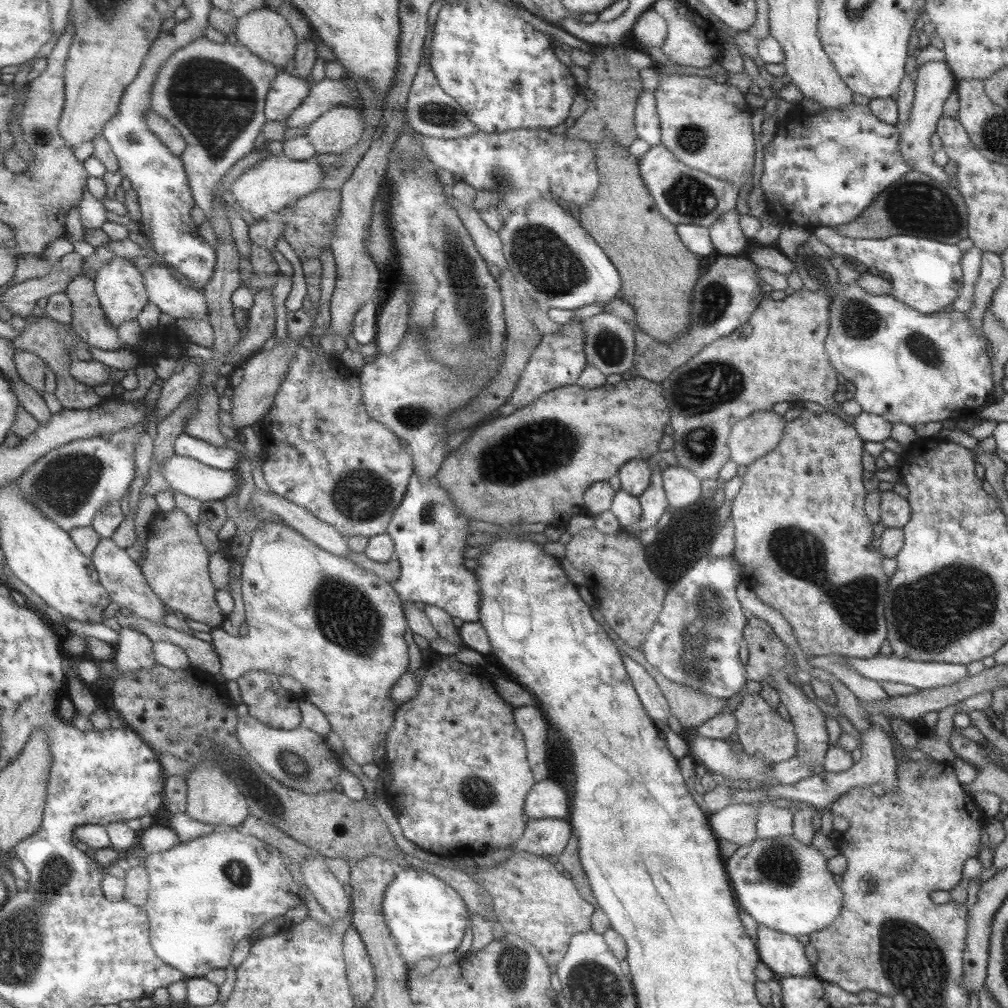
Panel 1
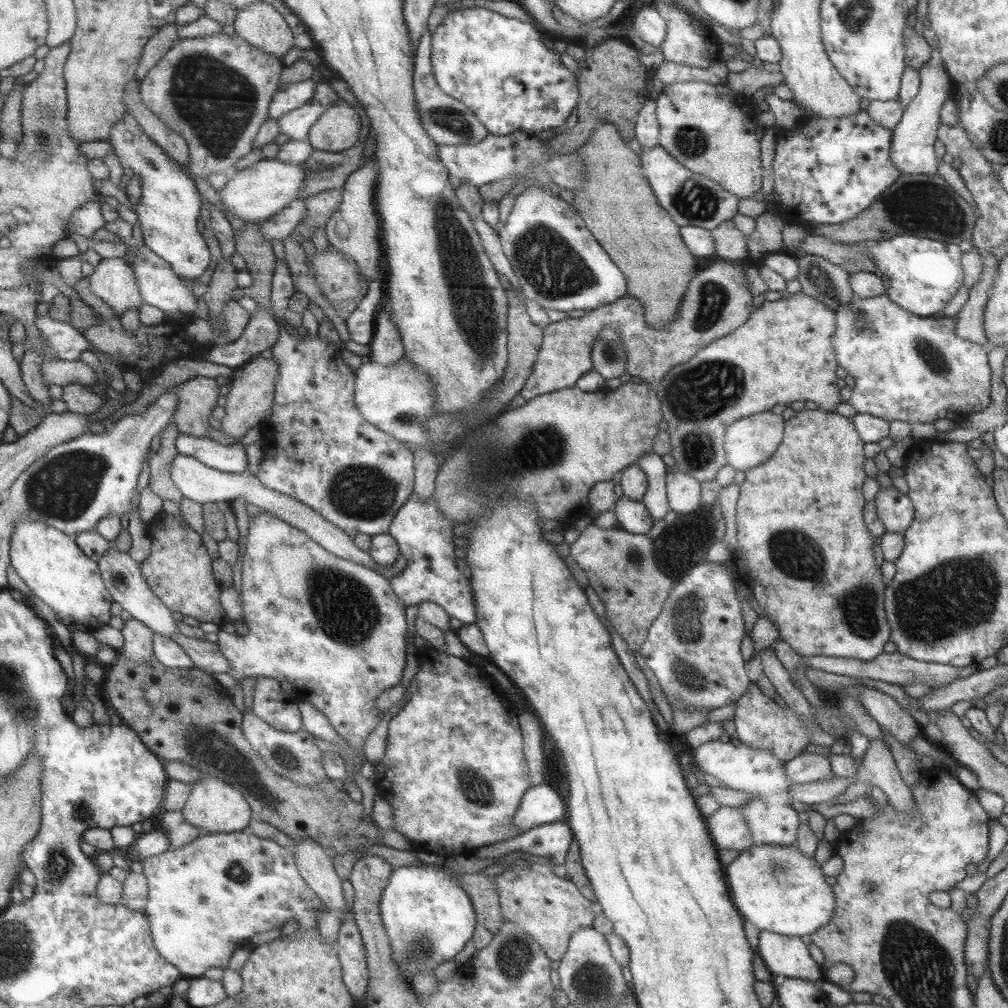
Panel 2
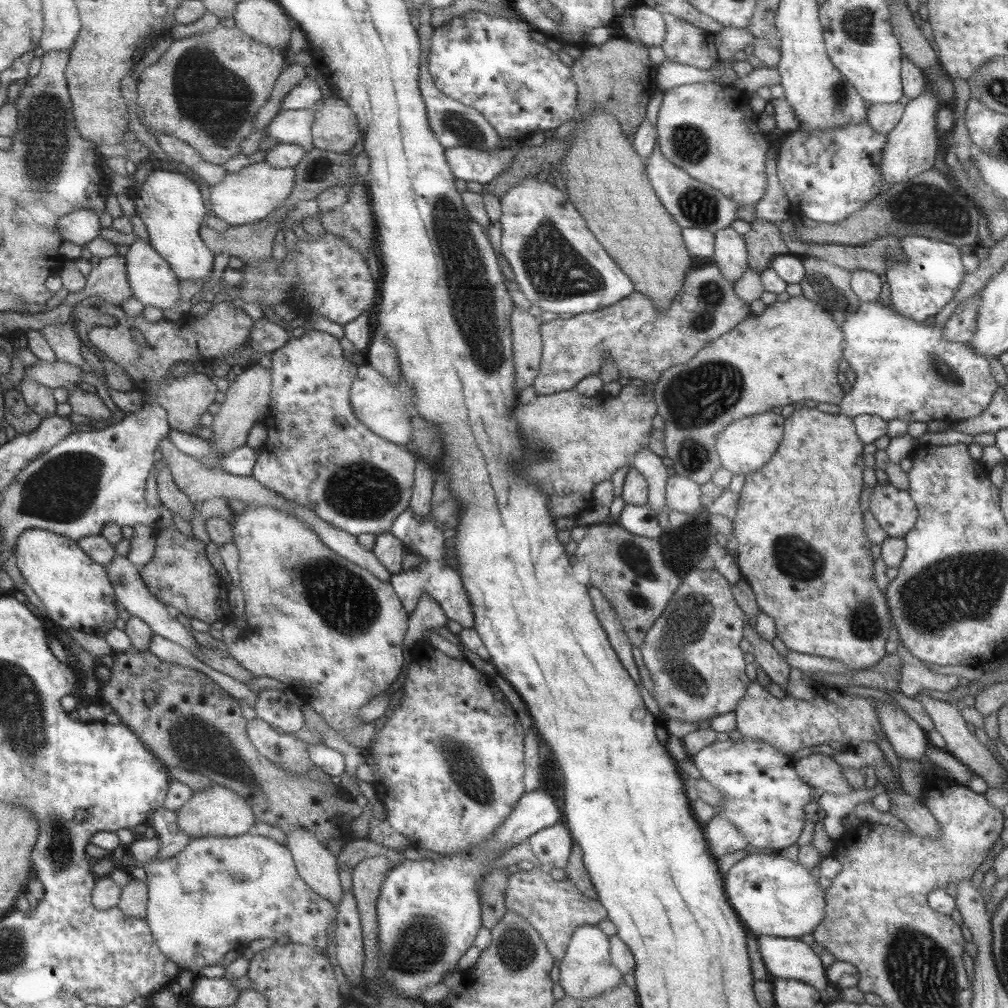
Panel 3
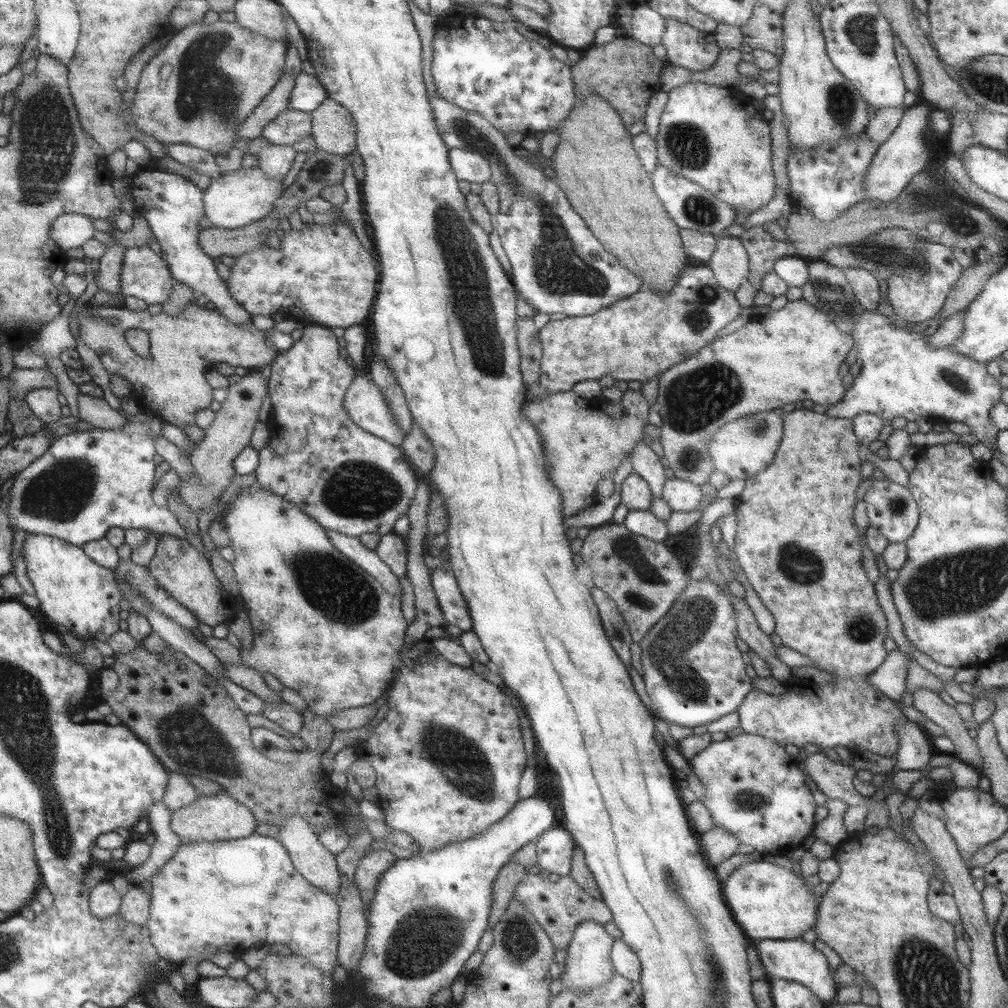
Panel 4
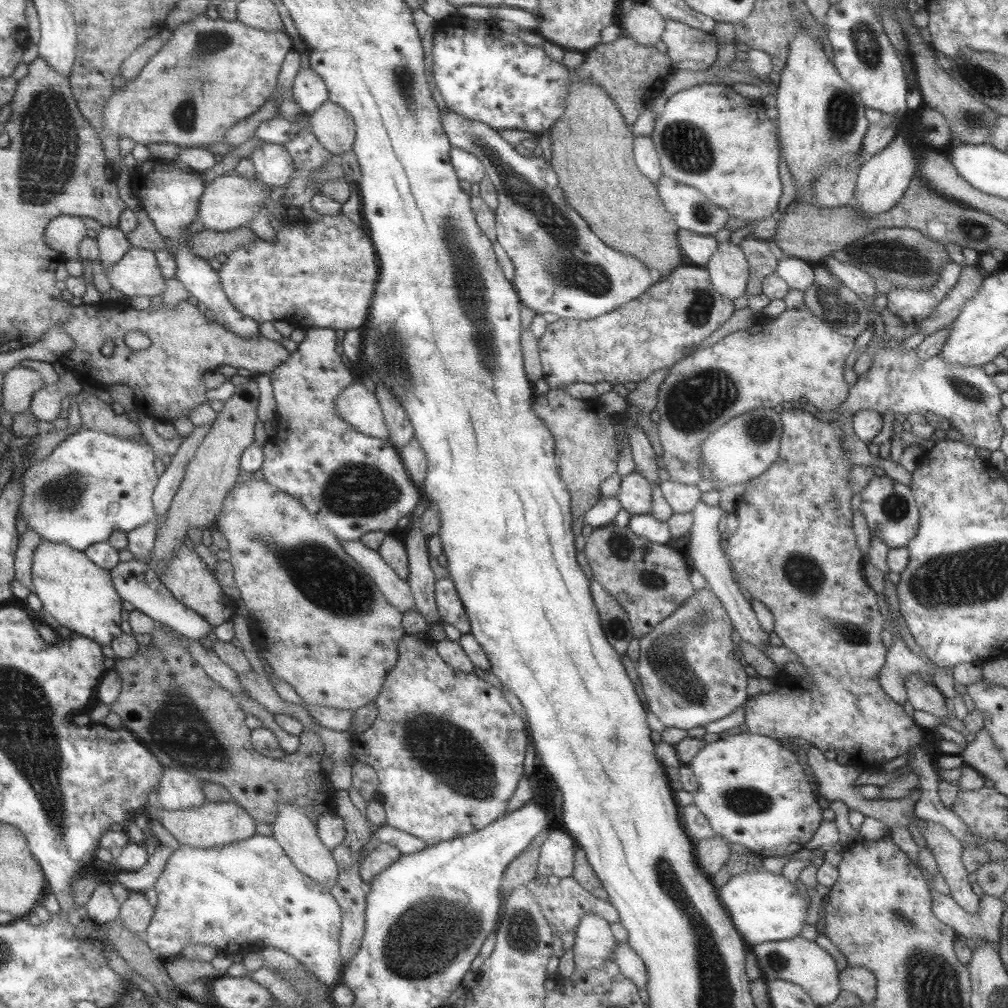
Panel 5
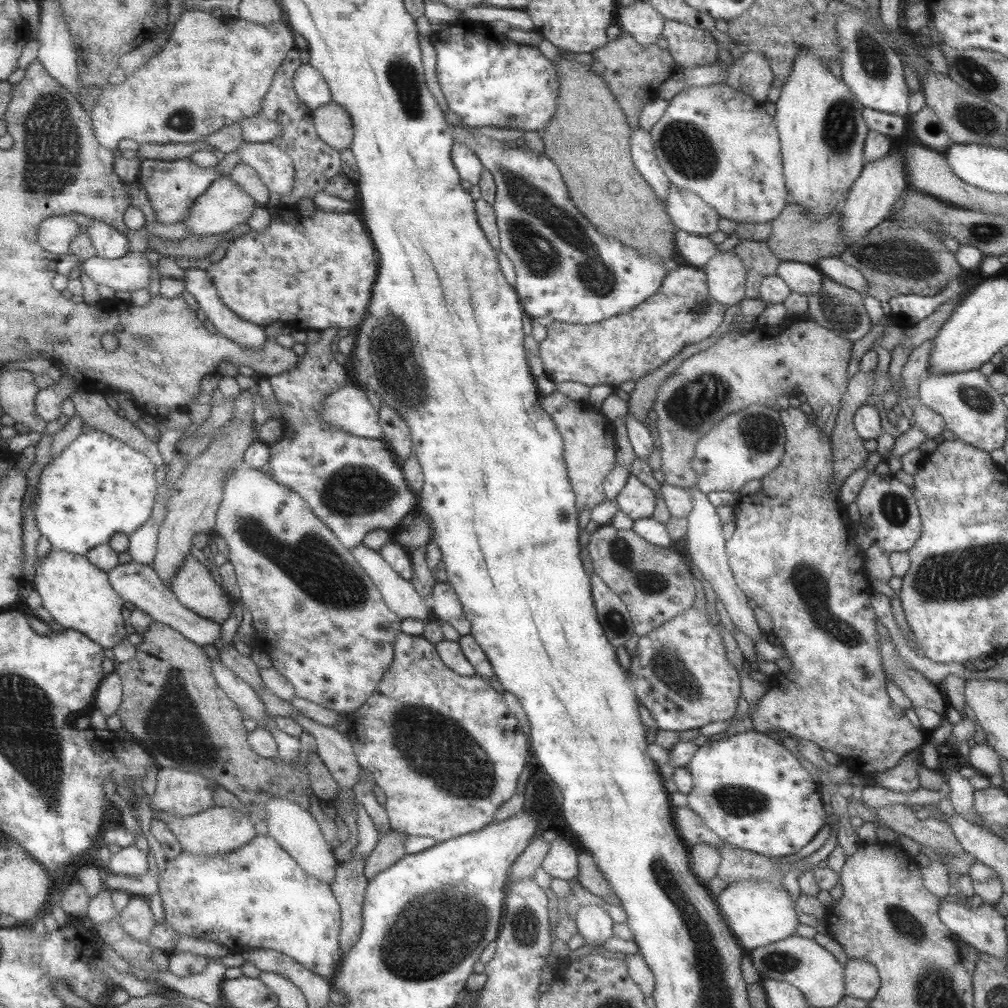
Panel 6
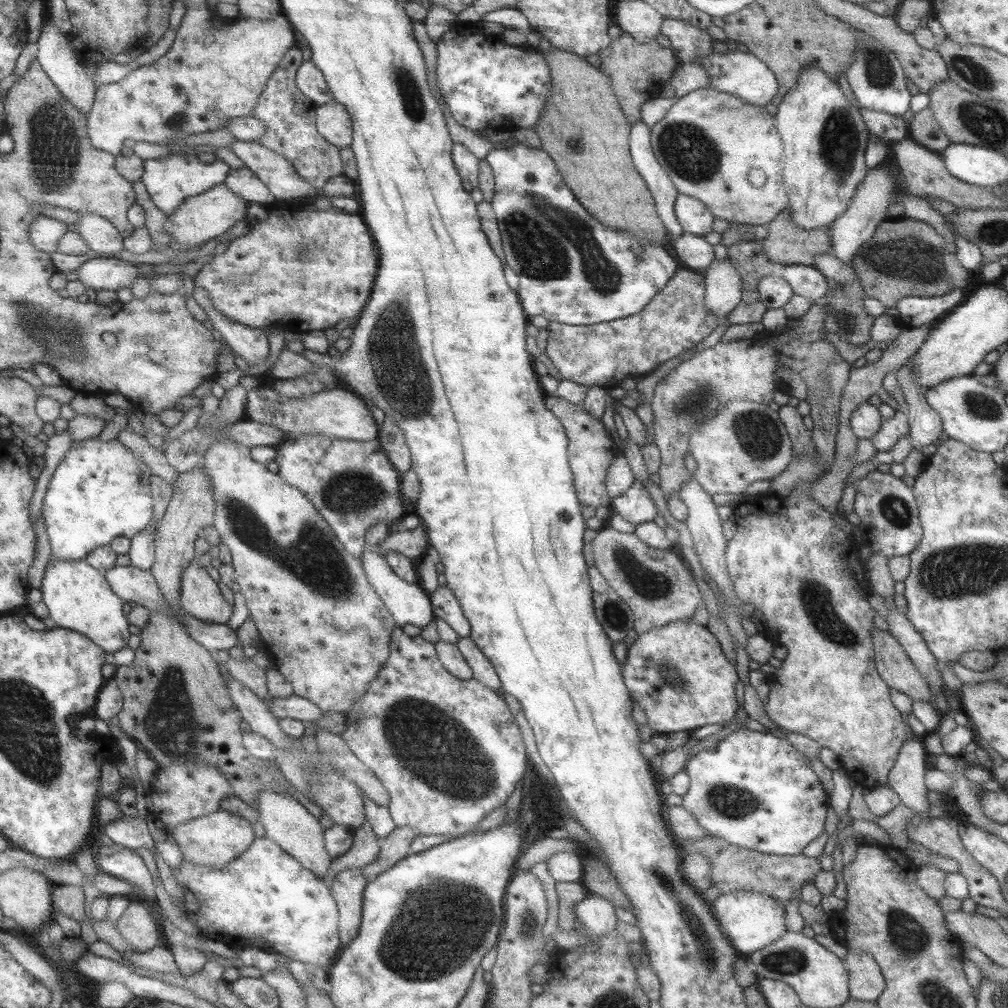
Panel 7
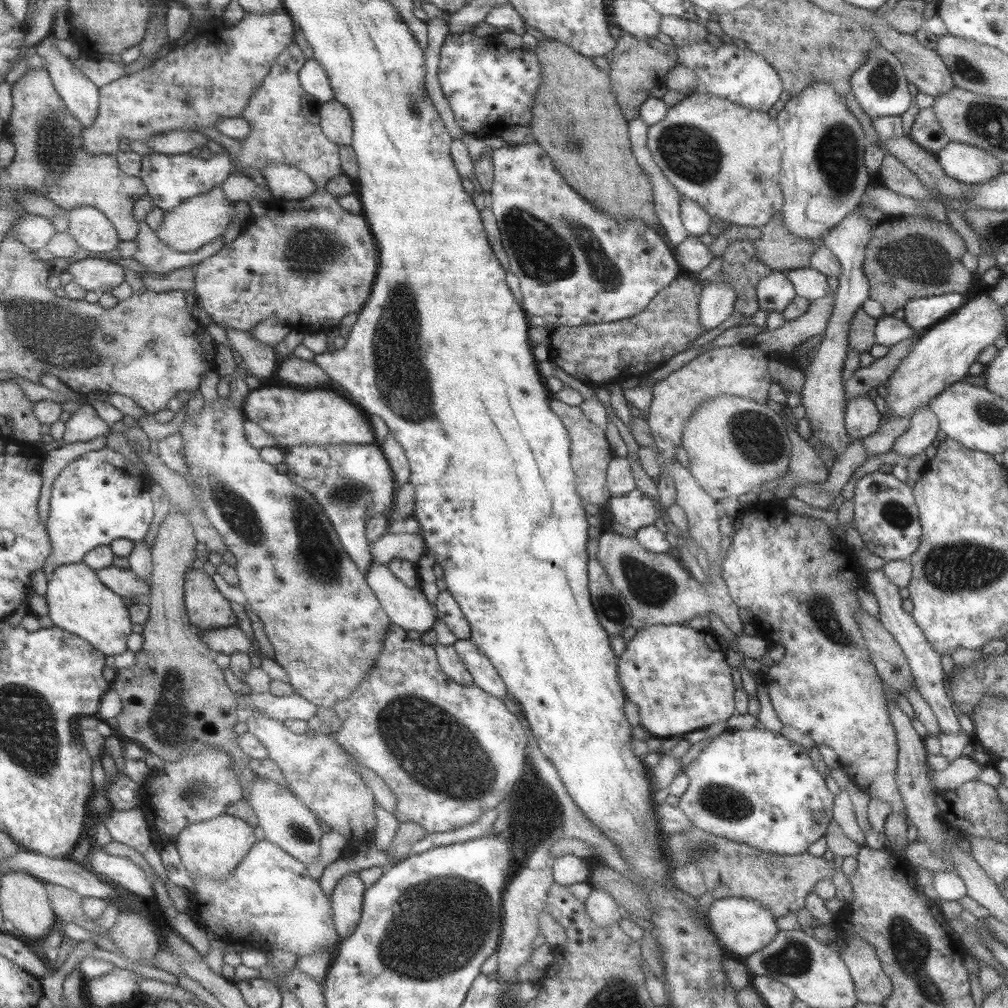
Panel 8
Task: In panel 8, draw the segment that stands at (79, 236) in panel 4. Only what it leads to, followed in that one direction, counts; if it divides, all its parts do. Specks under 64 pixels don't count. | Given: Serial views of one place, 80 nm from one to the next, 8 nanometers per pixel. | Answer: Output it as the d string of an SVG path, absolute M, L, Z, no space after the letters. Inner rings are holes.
M26 214L11 227L16 237L23 243L23 246L30 248L32 251L46 248L46 244L56 233L53 224L49 219L38 215Z

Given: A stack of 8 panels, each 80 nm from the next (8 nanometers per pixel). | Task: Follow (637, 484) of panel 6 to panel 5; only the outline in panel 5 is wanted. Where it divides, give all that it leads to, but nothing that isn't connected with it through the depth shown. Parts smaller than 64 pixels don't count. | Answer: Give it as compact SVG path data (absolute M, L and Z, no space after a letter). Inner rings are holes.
M630 472L620 480L616 497L620 507L630 515L647 514L651 506L651 484L640 473Z

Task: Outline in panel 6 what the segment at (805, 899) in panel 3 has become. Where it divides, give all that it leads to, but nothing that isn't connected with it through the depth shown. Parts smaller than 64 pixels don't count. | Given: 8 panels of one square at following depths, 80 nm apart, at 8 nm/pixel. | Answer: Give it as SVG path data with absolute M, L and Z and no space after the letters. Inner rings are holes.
M759 880L735 882L735 884L729 884L714 899L723 920L745 952L791 936L799 923L797 917L800 911L791 901L789 892L769 882L759 882Z

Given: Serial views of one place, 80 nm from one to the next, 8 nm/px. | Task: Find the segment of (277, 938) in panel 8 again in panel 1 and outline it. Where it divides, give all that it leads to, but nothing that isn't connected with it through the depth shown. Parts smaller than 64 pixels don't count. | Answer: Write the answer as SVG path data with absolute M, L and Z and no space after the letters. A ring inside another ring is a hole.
M237 828L237 832L231 832L231 834L221 834L221 832L211 831L207 836L197 837L187 842L177 842L169 850L146 855L142 863L146 868L149 891L143 907L148 916L149 942L157 958L165 964L176 968L186 977L207 977L208 972L214 968L224 969L229 964L231 952L233 952L233 949L241 938L250 935L261 924L273 920L276 916L284 915L287 910L293 908L296 904L304 903L304 893L292 880L289 870L285 867L285 863L287 862L291 862L291 859L286 858L281 852L269 846L266 842L261 842L258 838L246 834L243 830L241 834L240 828Z

